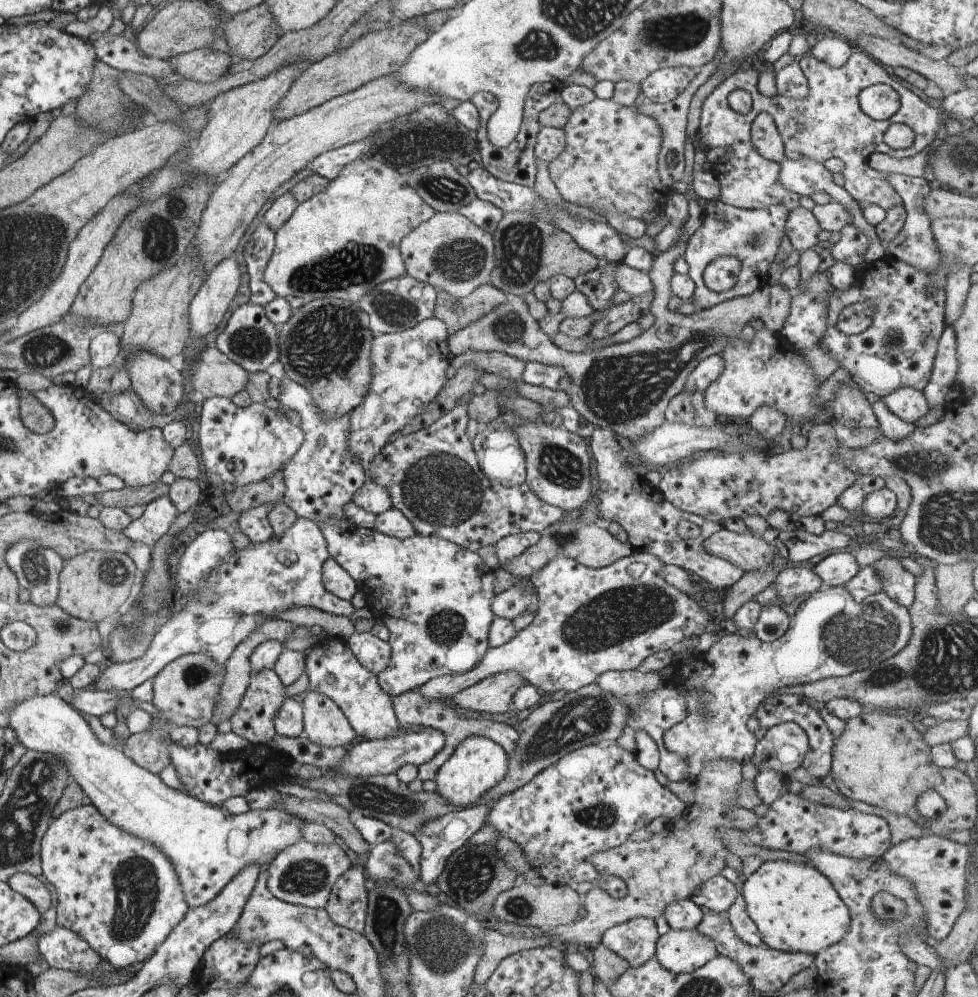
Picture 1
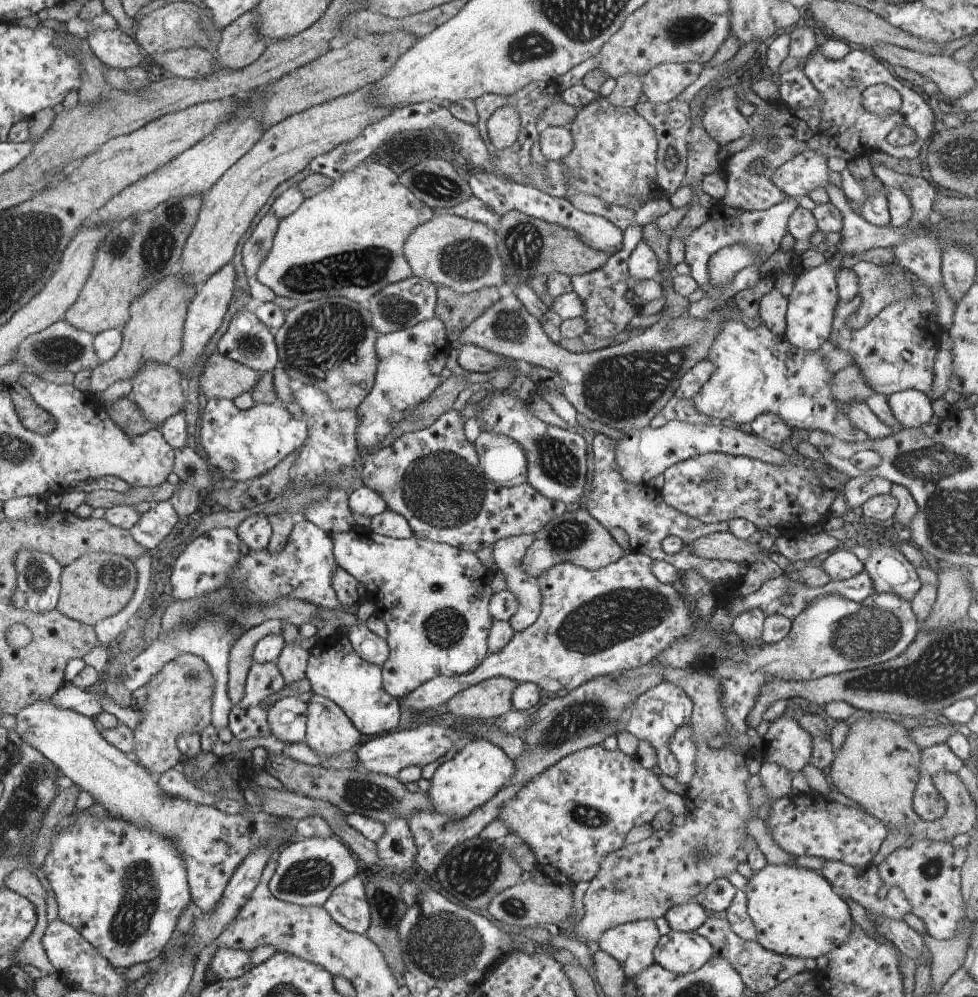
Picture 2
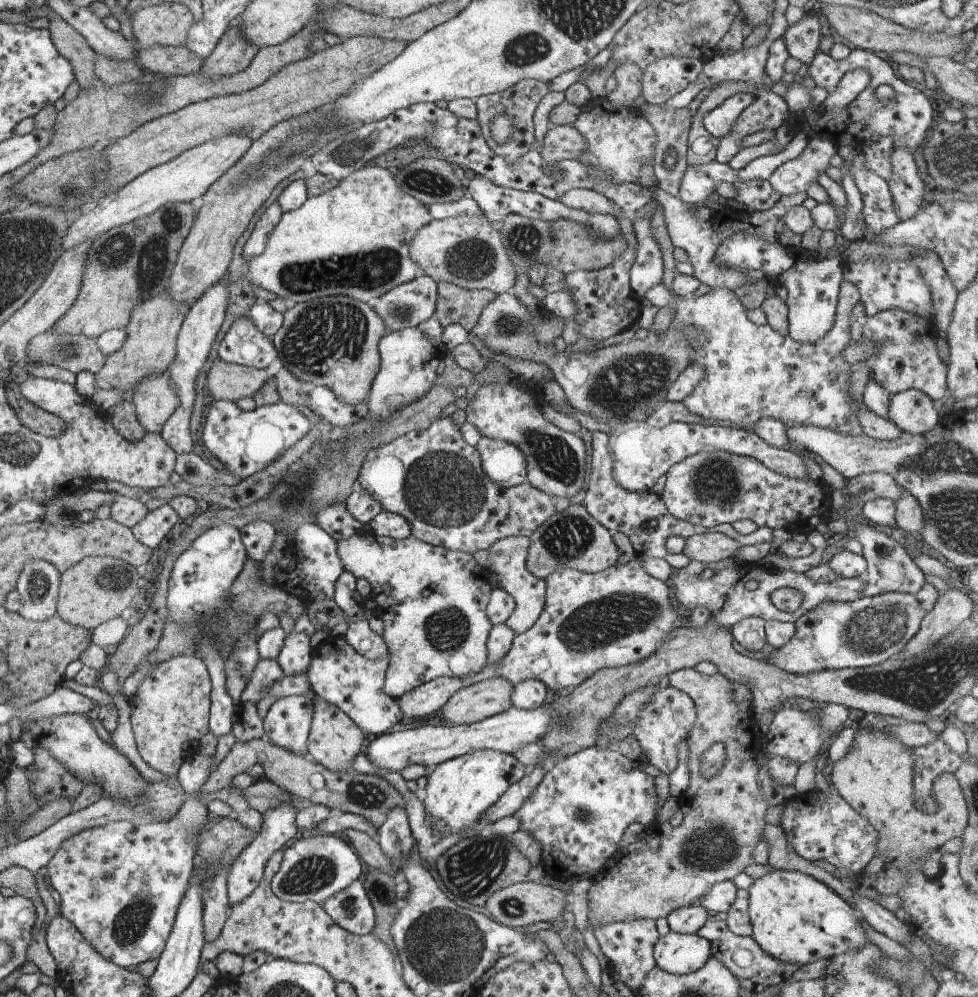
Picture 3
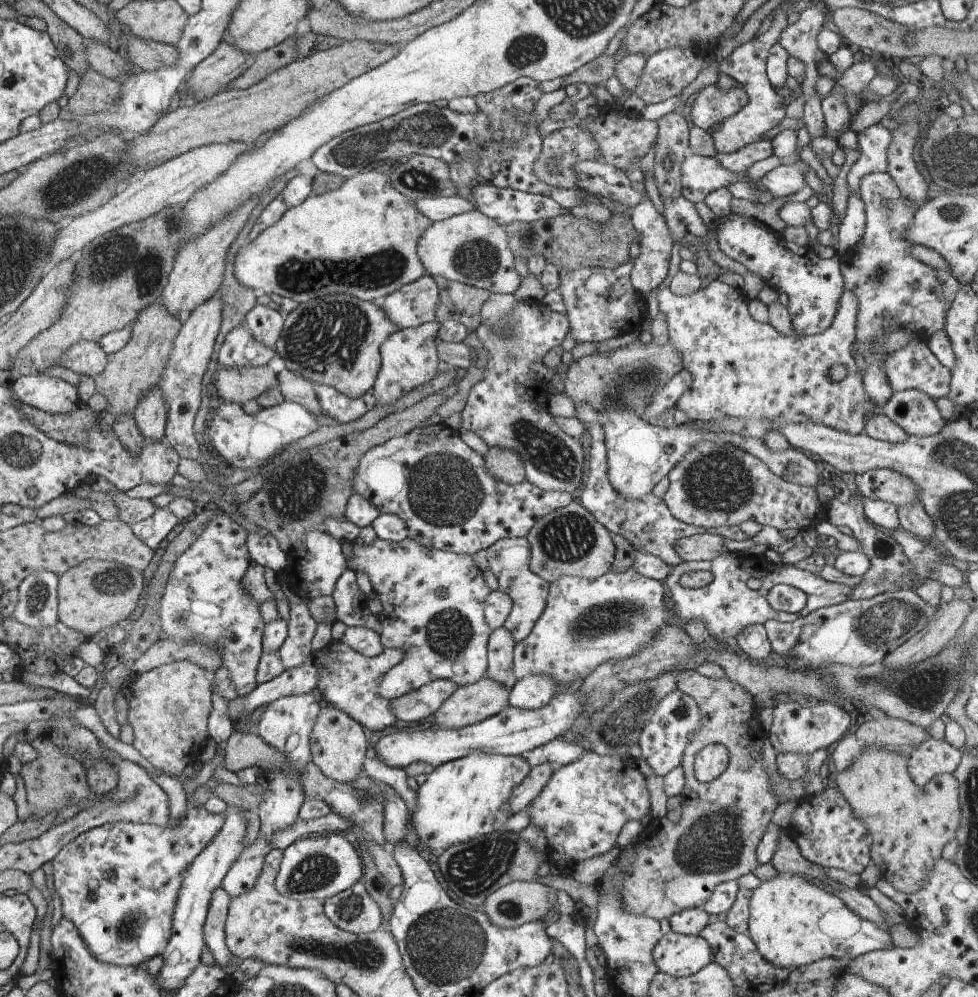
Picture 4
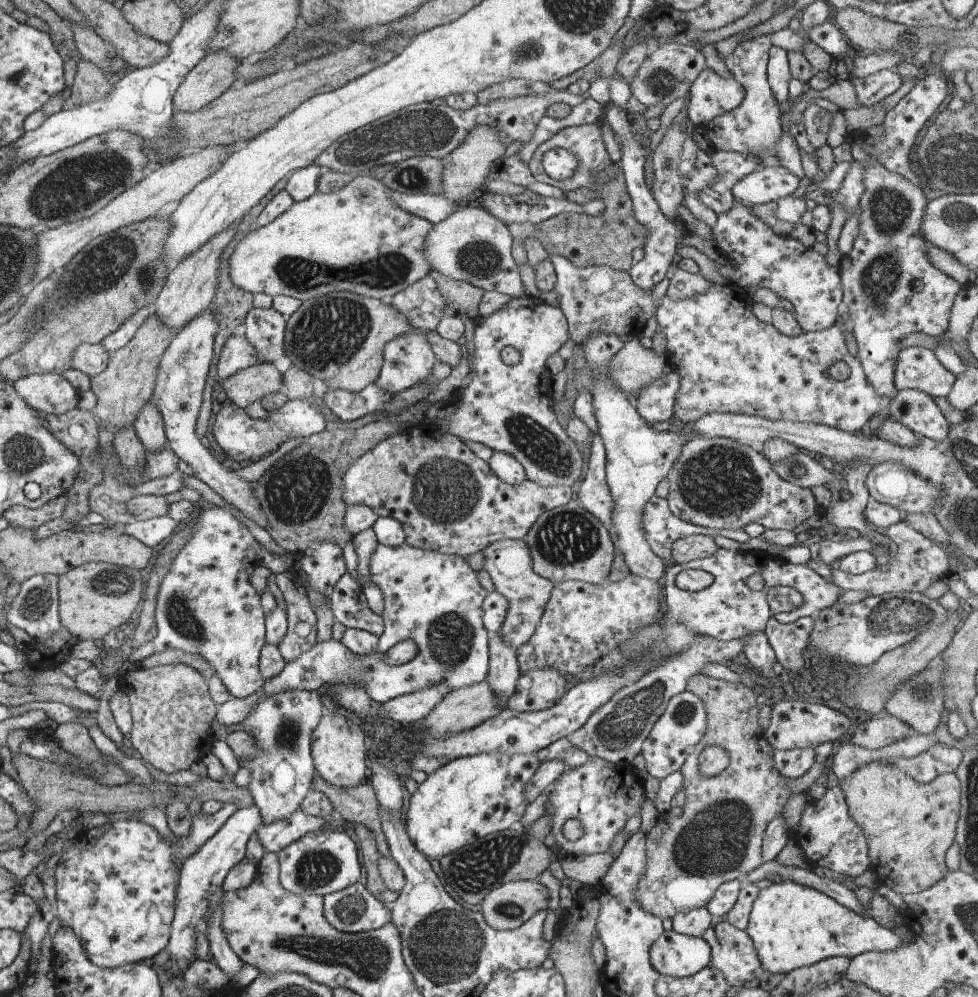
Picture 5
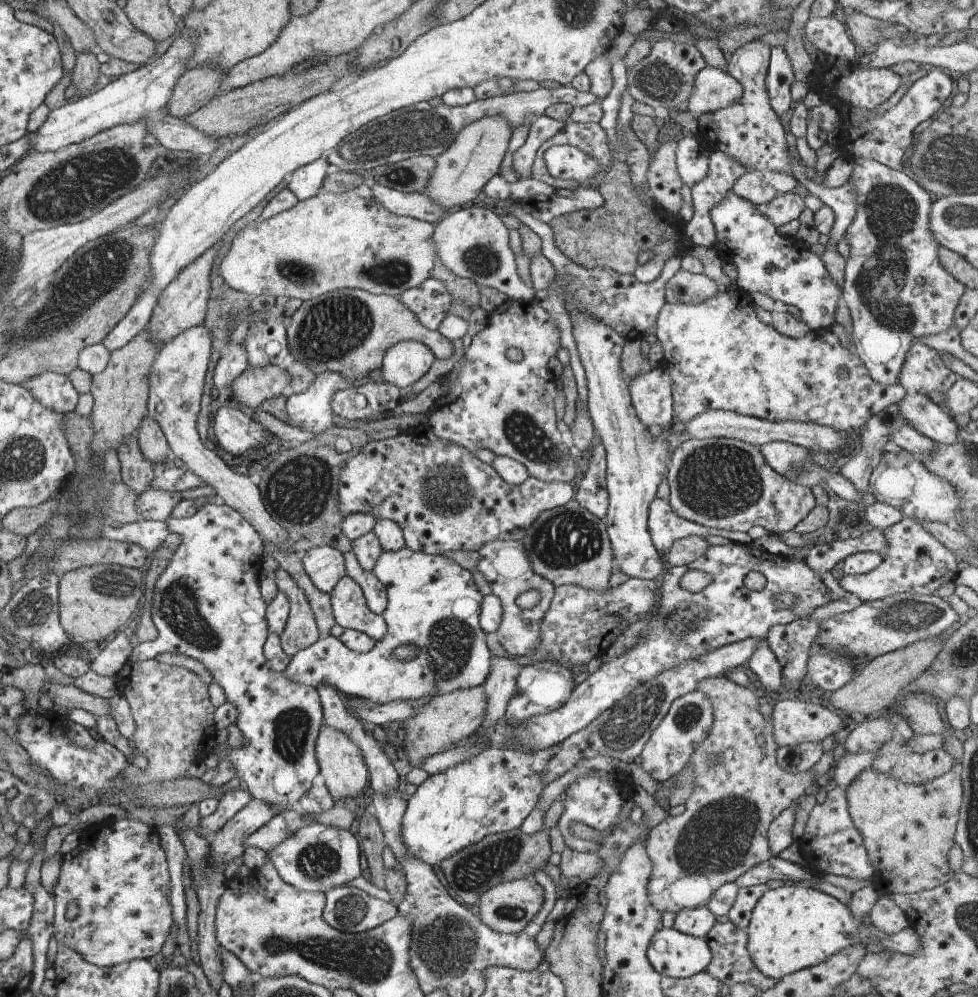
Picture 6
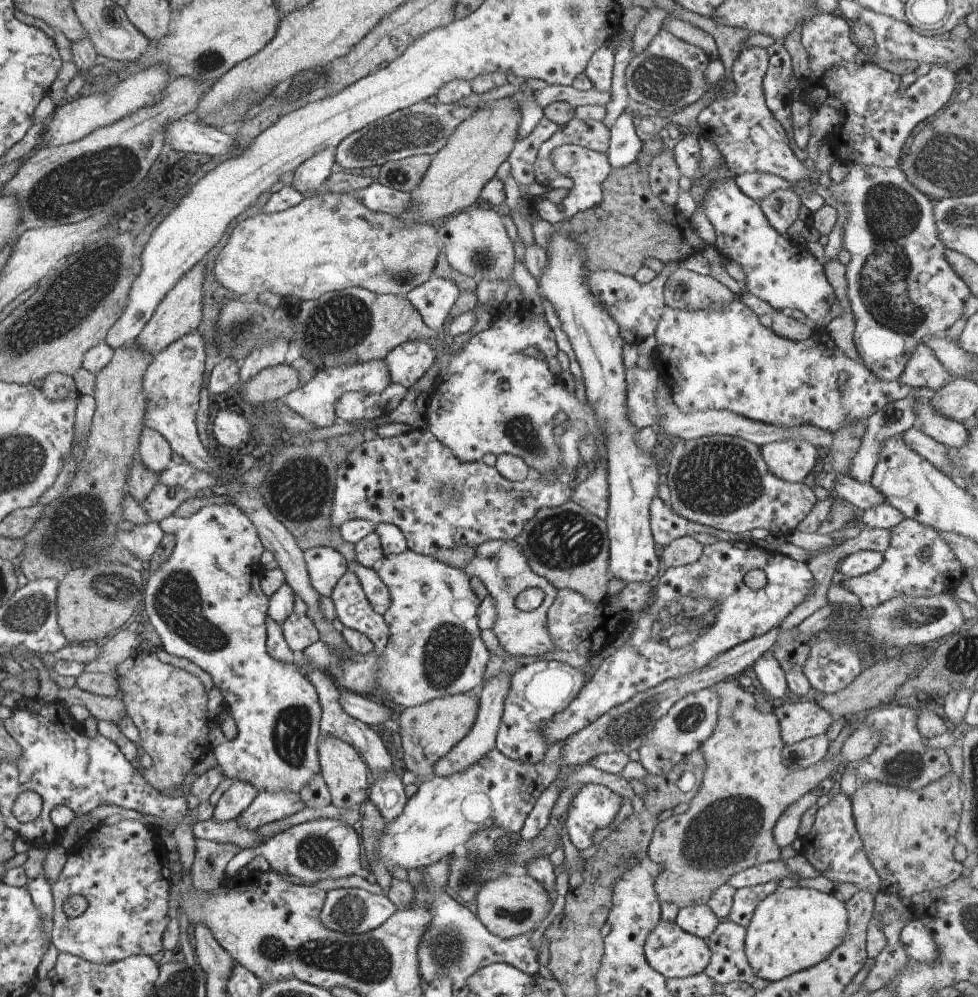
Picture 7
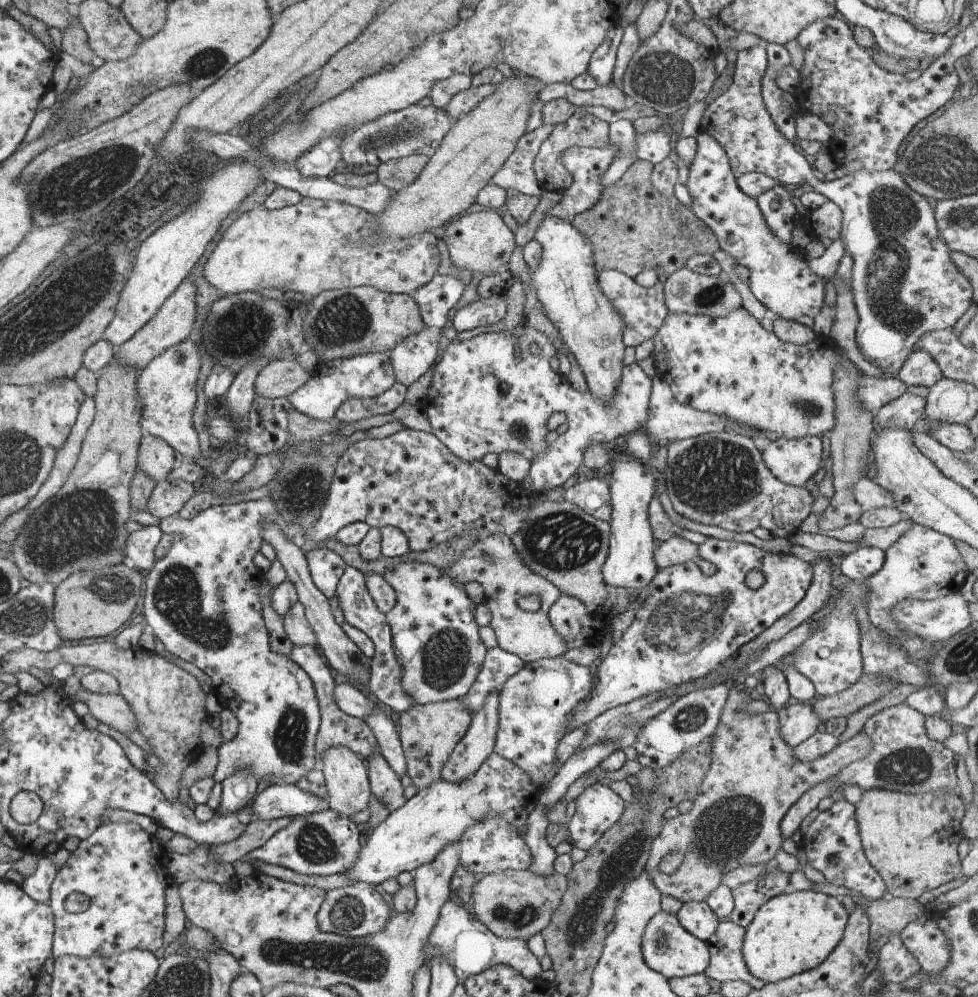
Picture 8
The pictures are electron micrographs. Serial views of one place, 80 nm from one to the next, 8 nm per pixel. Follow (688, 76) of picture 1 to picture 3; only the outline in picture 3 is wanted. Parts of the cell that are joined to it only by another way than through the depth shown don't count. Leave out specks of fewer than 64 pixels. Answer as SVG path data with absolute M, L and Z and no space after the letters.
M690 56L656 58L640 78L641 96L648 104L662 105L695 82L702 73L703 64Z

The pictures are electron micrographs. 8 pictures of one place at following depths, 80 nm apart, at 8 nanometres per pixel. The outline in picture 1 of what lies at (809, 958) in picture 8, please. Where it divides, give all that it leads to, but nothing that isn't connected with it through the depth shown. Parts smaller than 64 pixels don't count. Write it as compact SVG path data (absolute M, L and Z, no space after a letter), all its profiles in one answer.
M788 860L763 862L759 870L743 880L742 896L746 902L749 918L756 924L763 945L782 952L804 952L816 956L820 950L826 950L838 944L850 928L850 912L842 902L828 878L816 868Z

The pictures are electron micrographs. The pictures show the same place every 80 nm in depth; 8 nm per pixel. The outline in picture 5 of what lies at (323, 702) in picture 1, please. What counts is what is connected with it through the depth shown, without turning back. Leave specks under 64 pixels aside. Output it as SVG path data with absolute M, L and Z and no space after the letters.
M325 709L312 734L312 759L314 767L323 780L336 788L356 788L369 777L369 757L365 746L365 732L350 718L342 714L332 714Z

